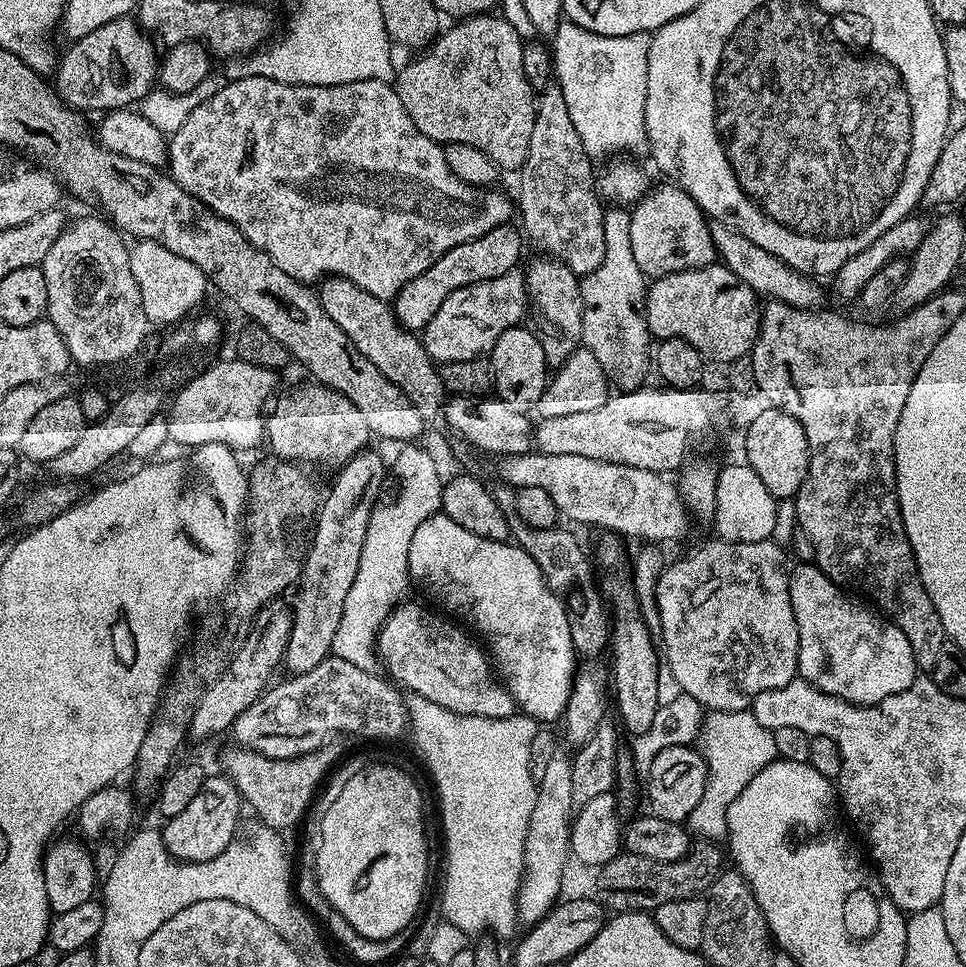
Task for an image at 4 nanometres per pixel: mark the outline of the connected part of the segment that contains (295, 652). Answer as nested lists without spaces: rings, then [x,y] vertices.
[[[372,451],[358,453],[335,473],[336,481],[315,513],[316,533],[312,536],[308,557],[303,557],[295,589],[296,604],[294,600],[291,605],[292,633],[283,658],[289,673],[310,670],[331,653],[334,634],[338,634],[338,622],[342,622],[346,594],[350,594],[350,585],[358,575],[358,562],[362,559],[362,546],[366,542],[366,526],[378,504],[376,495],[380,492],[380,471],[386,468],[386,460],[384,464],[383,458]]]

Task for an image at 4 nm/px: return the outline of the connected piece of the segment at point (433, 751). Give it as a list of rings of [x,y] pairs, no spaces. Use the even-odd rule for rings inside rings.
[[[415,694],[409,695],[406,703],[410,736],[412,732],[412,740],[436,783],[436,796],[440,799],[440,820],[444,823],[444,897],[440,900],[443,919],[465,934],[488,931],[493,932],[488,933],[493,937],[515,937],[516,895],[524,873],[528,819],[536,797],[537,781],[530,778],[528,759],[537,721],[523,714],[506,718],[463,716]]]

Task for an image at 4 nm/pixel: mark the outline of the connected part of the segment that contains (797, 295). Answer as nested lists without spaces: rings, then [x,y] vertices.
[[[716,222],[711,225],[712,240],[716,244],[716,255],[719,263],[729,268],[732,273],[746,286],[755,290],[757,297],[777,300],[783,304],[789,304],[795,308],[811,308],[813,310],[821,307],[820,299],[824,292],[819,288],[817,281],[803,272],[794,270],[782,258],[770,254],[770,250],[762,250],[762,246],[754,246],[746,234],[738,234],[730,226]]]

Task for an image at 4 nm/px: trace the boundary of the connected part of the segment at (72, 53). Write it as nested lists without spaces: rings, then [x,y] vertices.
[[[125,18],[98,26],[94,34],[86,34],[86,38],[75,41],[71,47],[65,56],[63,53],[59,57],[54,69],[54,87],[70,107],[81,113],[88,114],[91,108],[115,110],[139,105],[157,83],[157,45],[135,19]]]

